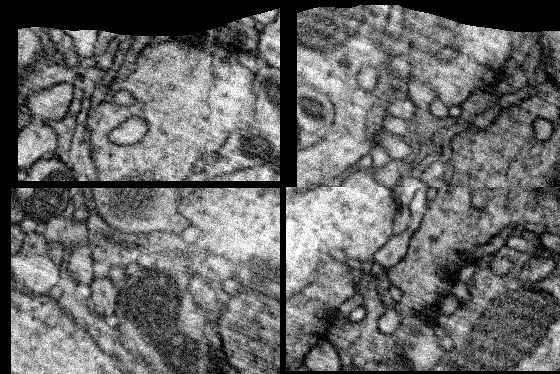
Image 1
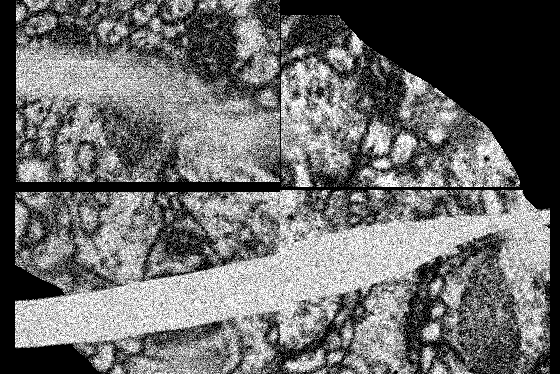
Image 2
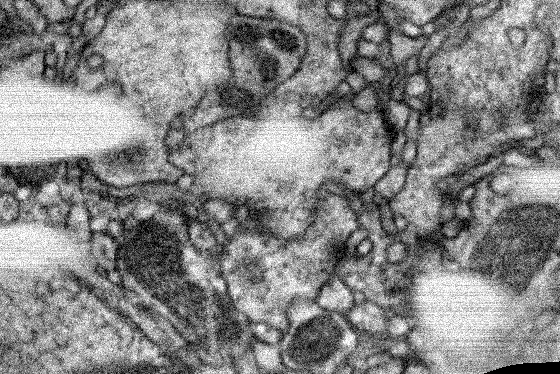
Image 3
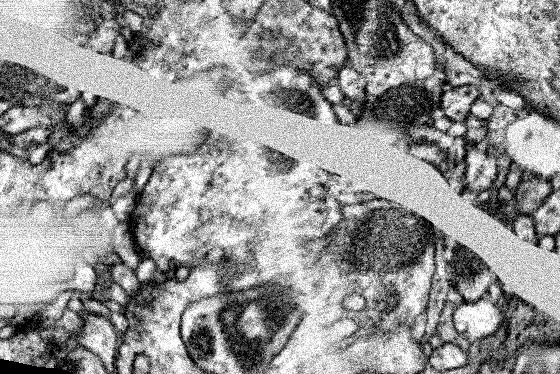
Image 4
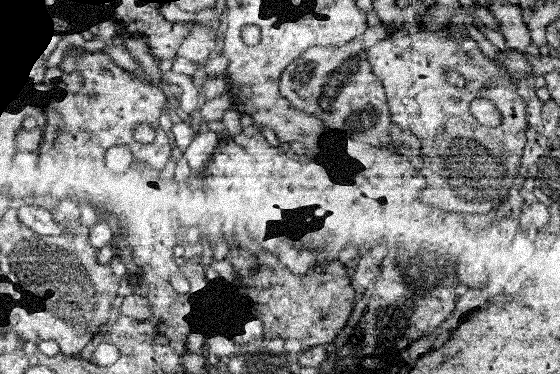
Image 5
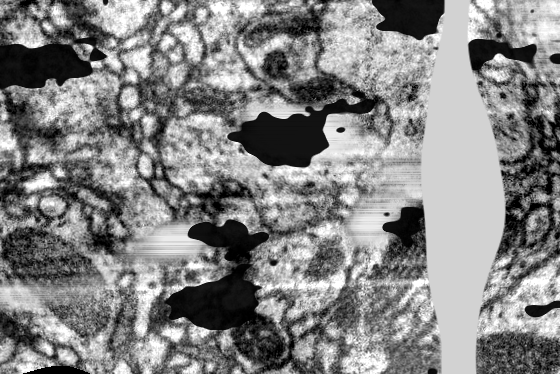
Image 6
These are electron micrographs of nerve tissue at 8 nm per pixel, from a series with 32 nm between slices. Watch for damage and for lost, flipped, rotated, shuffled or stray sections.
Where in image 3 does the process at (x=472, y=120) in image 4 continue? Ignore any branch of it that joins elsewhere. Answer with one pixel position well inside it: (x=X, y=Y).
(x=78, y=224)

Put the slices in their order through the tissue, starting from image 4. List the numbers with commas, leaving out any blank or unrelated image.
4, 2, 5, 1, 3, 6

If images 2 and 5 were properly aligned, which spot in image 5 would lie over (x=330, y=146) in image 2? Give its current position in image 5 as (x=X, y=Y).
(x=279, y=296)

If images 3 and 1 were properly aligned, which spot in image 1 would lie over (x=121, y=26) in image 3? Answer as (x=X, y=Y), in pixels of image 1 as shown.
(x=152, y=65)

